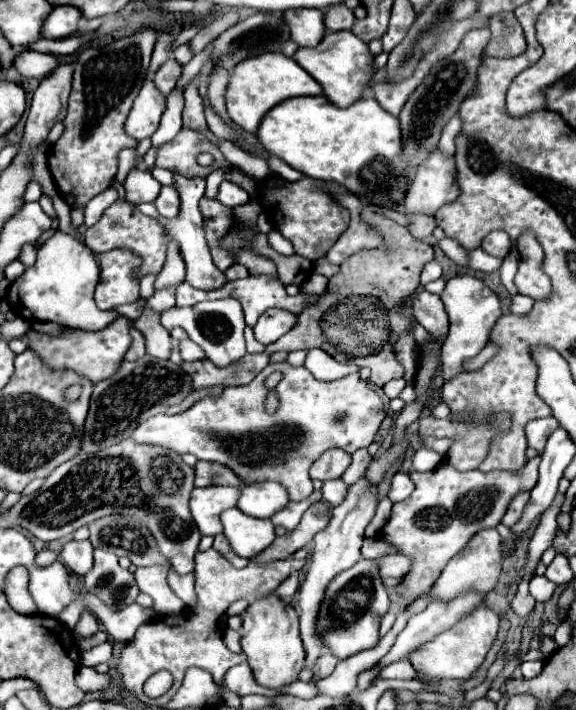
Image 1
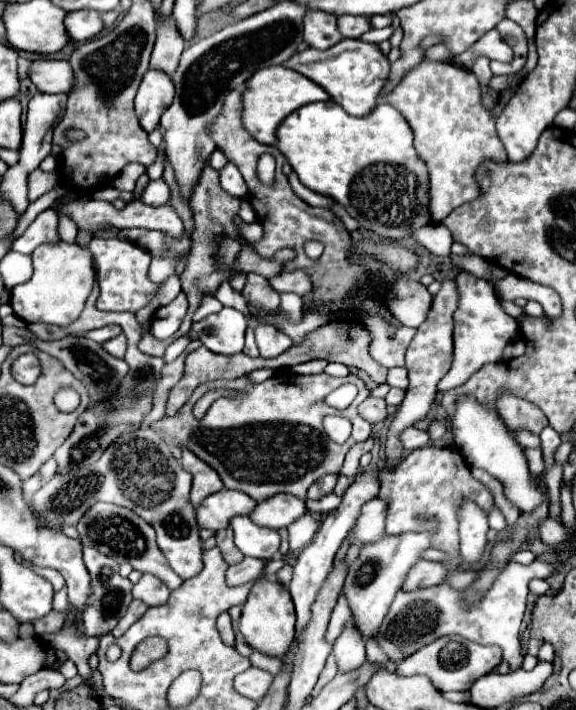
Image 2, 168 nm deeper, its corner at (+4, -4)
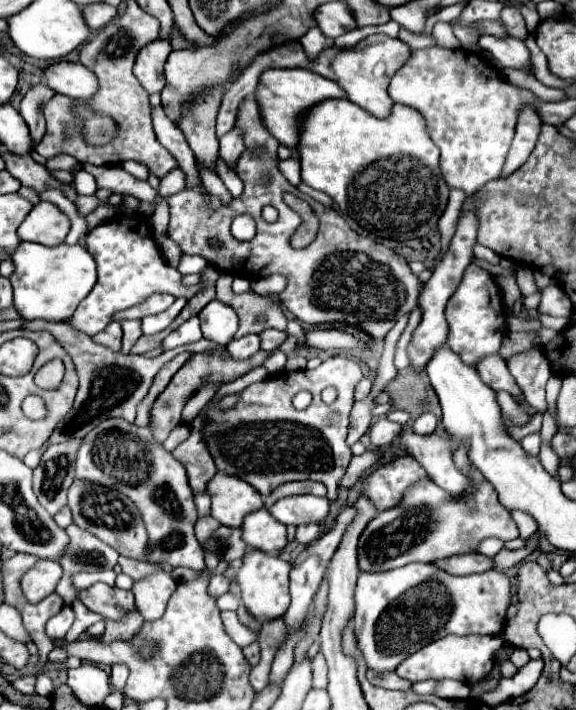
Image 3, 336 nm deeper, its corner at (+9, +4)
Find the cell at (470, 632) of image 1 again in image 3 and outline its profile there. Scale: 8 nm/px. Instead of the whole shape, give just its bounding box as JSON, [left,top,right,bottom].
[395,635,503,685]

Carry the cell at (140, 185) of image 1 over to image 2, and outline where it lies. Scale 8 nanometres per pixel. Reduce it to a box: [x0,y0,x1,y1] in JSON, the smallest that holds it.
[140,179,170,205]

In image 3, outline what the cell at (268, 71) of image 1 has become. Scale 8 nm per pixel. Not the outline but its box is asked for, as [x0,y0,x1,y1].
[255,69,345,151]

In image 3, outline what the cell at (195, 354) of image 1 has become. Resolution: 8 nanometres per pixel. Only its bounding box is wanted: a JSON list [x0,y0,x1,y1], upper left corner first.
[151,351,271,443]

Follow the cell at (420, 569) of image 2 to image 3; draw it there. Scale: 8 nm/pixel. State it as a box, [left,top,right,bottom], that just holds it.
[437,553,493,575]

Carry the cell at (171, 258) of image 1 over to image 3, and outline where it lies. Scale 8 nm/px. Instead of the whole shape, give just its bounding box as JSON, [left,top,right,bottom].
[121,319,143,353]

